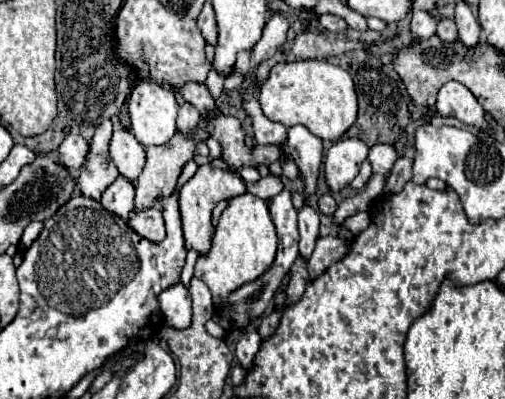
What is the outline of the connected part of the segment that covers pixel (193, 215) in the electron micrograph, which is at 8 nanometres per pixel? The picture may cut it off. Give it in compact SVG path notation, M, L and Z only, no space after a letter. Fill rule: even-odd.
M213 164L199 166L197 174L181 188L179 192L179 210L181 210L181 222L183 222L183 236L185 236L185 248L195 250L199 256L209 254L211 242L215 236L215 228L211 224L211 214L217 202L231 198L231 196L241 196L245 194L245 186L241 176L233 174L231 170L221 170L215 168Z

